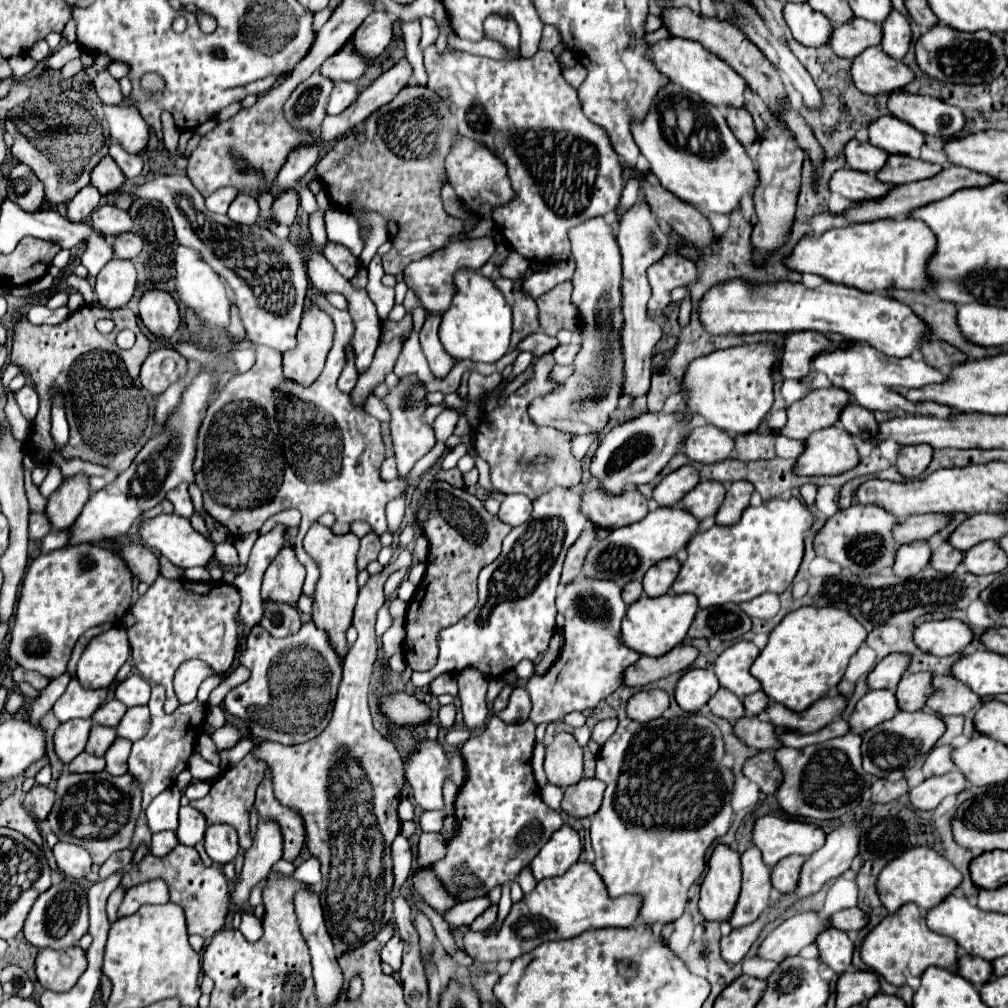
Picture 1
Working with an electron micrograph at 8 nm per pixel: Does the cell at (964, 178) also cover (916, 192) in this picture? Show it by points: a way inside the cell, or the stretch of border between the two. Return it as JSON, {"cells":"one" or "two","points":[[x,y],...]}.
{"cells":"one","points":[[940,193]]}

